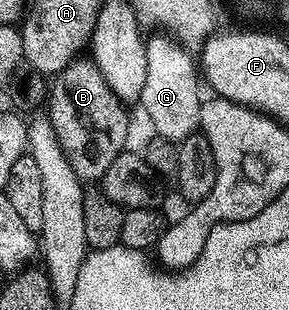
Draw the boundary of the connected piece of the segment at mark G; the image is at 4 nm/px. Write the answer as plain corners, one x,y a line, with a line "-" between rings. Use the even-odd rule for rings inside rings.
159,34
146,39
146,76
145,85
142,88
138,105
149,113
154,133
167,141
179,143
196,133
199,127
200,108
202,106
202,97
199,98
197,92
200,83
197,68
193,66
192,54
180,41
177,41
172,35

